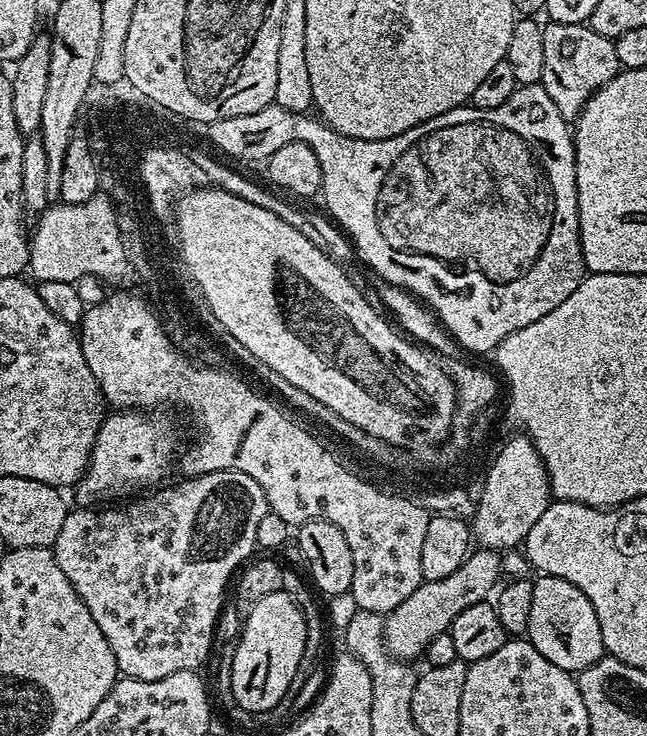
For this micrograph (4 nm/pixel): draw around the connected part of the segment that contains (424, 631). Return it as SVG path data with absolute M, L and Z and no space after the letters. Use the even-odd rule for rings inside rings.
M469 551L462 566L450 578L425 580L402 606L384 616L384 647L397 660L412 662L415 656L423 657L431 640L447 633L462 610L489 599L488 591L497 587L496 579L500 580L501 576L501 557L495 551Z

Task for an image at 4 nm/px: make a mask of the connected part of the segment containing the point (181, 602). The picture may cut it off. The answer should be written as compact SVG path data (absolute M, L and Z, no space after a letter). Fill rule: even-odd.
M207 472L201 476L188 476L183 479L169 488L160 486L139 498L132 498L115 506L73 507L66 522L62 522L62 531L58 533L54 545L58 567L61 568L62 574L66 574L66 578L70 578L70 586L74 586L78 598L86 602L86 610L90 610L94 622L98 622L98 630L106 634L106 642L110 642L110 650L114 650L119 675L130 680L154 682L158 678L166 678L169 674L178 674L178 670L196 670L201 667L199 664L212 652L212 635L216 632L216 619L219 618L220 607L224 604L224 591L227 588L229 591L230 581L237 569L257 551L258 525L262 514L269 512L266 494L262 494L262 486L258 486L258 482L250 478L250 474Z

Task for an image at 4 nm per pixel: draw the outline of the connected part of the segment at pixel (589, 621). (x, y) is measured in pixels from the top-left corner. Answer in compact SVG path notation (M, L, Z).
M543 574L532 580L534 599L530 605L530 622L526 638L542 654L542 658L550 658L554 666L562 666L562 670L579 674L594 662L605 656L602 630L598 630L598 614L594 614L594 606L590 606L590 598L578 590L570 582L562 578L554 578Z

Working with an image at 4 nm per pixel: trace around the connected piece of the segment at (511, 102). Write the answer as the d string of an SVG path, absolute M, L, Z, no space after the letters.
M525 84L517 87L516 92L502 106L497 108L473 108L465 106L455 108L446 114L438 114L438 118L430 118L394 138L385 140L363 140L350 138L319 118L313 118L303 112L291 112L289 108L279 108L275 102L267 104L262 110L254 110L254 114L242 114L238 118L226 118L207 125L208 140L217 148L217 153L225 152L232 160L267 161L280 144L286 142L306 142L314 154L318 154L318 166L322 166L322 197L327 215L346 233L359 259L369 264L371 271L386 283L403 288L418 299L427 309L431 310L442 327L460 344L465 353L488 352L502 343L514 330L522 330L522 326L530 326L530 322L538 322L545 314L550 314L554 306L562 306L574 290L583 282L586 269L580 245L580 227L578 226L578 190L576 189L576 141L569 121L558 114L558 106L550 99L550 94L541 84Z

